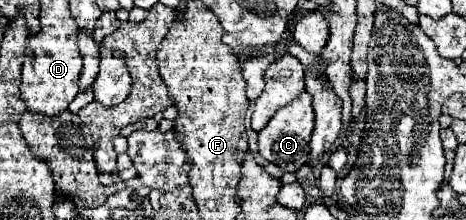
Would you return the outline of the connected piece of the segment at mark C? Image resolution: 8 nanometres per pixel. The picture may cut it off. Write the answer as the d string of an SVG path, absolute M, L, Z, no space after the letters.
M303 92L291 104L281 108L275 118L259 132L259 154L271 162L281 166L285 172L299 172L309 162L309 138L313 132L313 106L311 94Z

